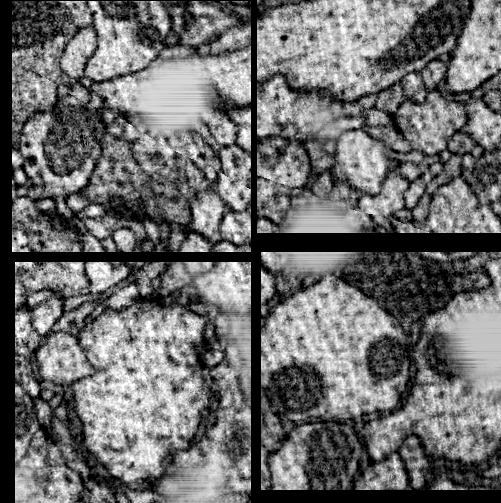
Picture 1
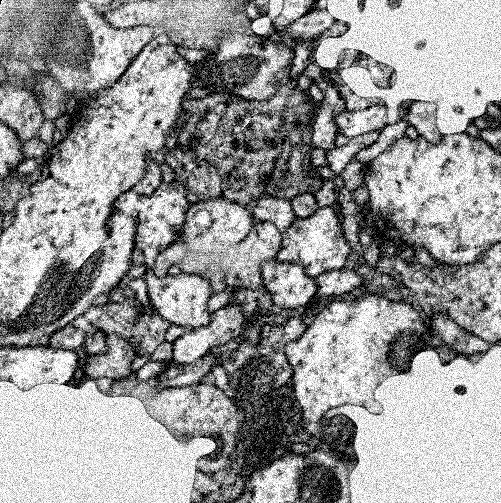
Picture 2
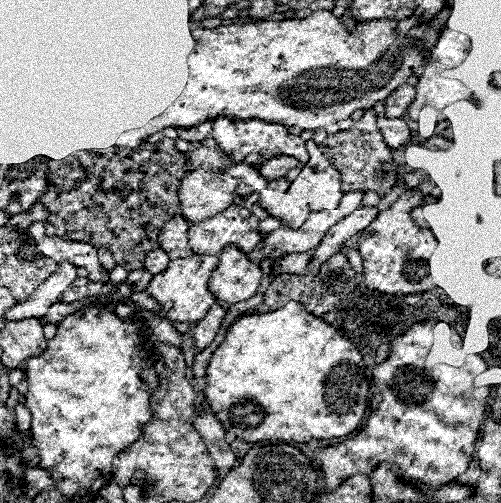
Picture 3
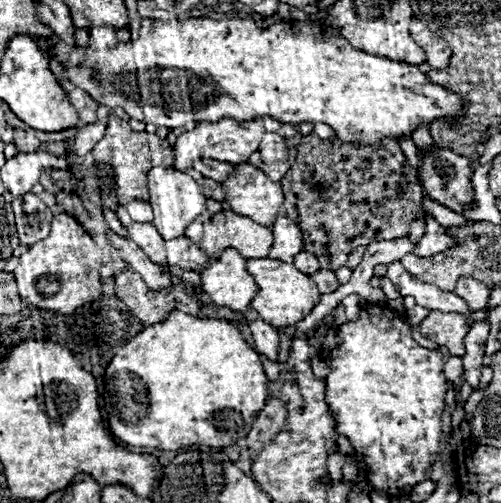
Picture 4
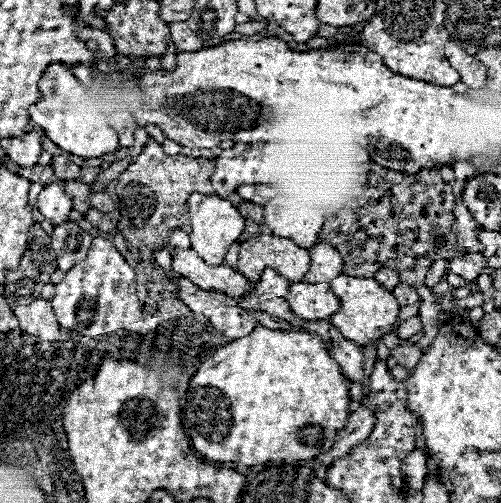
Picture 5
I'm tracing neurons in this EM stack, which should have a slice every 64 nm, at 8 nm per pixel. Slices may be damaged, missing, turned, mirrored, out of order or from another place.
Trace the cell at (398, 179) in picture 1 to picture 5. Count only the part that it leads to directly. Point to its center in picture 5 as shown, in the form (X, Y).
(218, 278)

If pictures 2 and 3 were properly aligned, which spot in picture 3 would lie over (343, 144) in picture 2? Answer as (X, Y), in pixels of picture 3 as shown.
(86, 271)

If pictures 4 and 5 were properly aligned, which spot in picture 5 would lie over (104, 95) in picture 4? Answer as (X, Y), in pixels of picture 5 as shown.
(139, 117)

